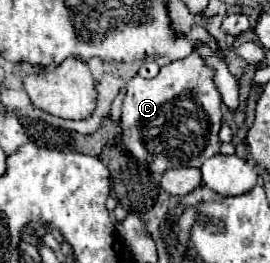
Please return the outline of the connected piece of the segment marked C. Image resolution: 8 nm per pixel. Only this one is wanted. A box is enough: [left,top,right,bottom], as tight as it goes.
[120,27,224,173]

